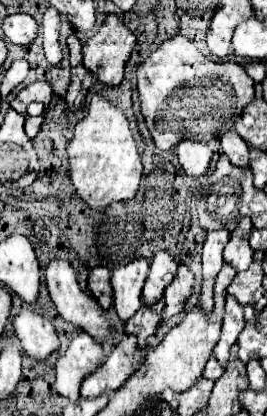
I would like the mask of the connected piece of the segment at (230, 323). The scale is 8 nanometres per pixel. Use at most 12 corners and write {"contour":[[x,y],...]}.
{"contour":[[226,297],[224,325],[214,359],[226,367],[228,351],[244,327],[244,307]]}

